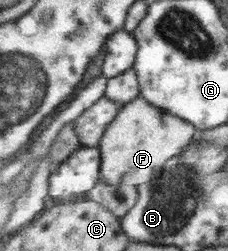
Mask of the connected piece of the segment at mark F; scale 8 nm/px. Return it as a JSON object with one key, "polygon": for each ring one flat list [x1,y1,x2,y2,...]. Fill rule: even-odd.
{"polygon":[[140,97,127,103,107,128,99,145,102,156,101,183,139,186,160,177,160,173,174,164,198,133,189,122,154,107,146,98]]}

